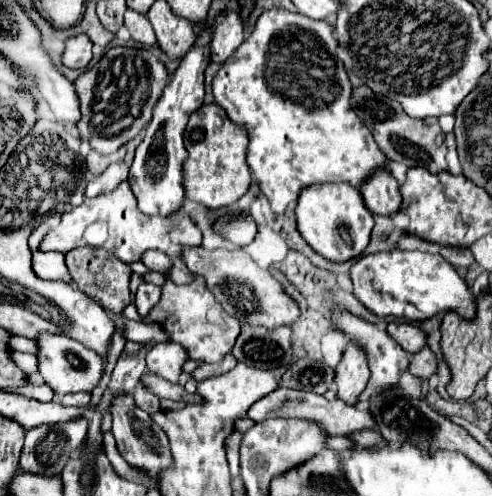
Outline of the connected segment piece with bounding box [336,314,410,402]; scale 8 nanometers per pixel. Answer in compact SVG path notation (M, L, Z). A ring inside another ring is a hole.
M344 314L344 316L336 322L336 326L338 326L340 330L344 330L354 342L358 342L358 344L364 348L364 352L368 352L368 364L370 364L372 376L370 376L370 382L368 382L366 390L358 396L358 402L368 402L372 396L378 396L378 394L382 394L382 392L398 386L398 374L402 374L402 372L408 370L410 352L406 352L384 328L380 330L378 326L366 322L366 320L362 320L362 318L358 318L358 316Z

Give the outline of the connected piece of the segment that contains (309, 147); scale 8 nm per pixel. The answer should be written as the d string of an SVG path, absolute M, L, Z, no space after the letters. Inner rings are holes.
M272 8L268 12L264 12L258 20L256 20L256 26L252 32L246 34L244 42L236 48L236 52L222 64L222 68L218 70L218 74L214 76L214 82L212 82L212 92L214 92L214 102L218 106L222 106L228 116L234 120L234 122L244 122L248 126L248 136L250 136L250 144L248 144L248 166L250 166L250 172L252 172L252 178L254 182L260 186L260 190L264 192L264 196L270 200L270 206L272 206L272 212L276 214L282 214L284 210L288 208L294 208L296 204L296 196L300 194L300 188L308 186L308 184L316 184L316 182L352 182L352 186L360 186L360 182L378 166L388 166L390 160L380 152L380 148L376 146L368 126L356 116L352 104L350 104L350 98L352 98L352 84L350 84L350 78L348 78L348 72L346 72L346 66L338 54L338 42L336 38L332 36L332 26L326 22L326 20L310 20L306 18L304 14L294 14L294 12L288 12L288 10L280 10L280 8Z

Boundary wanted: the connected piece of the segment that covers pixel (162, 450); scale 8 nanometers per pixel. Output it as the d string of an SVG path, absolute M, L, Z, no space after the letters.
M118 396L114 402L112 402L112 408L110 408L112 416L114 416L114 422L112 422L112 432L114 432L114 438L116 438L116 446L118 446L118 452L120 456L134 468L144 468L146 472L154 474L158 478L160 470L164 468L170 468L174 464L172 460L172 454L170 450L166 448L166 434L150 420L148 414L138 416L138 408L132 400L132 396Z

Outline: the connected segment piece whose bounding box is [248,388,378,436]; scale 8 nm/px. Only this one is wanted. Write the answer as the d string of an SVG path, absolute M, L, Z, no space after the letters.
M276 388L272 394L264 396L252 408L248 410L248 418L254 422L268 420L268 418L308 418L308 420L320 420L324 428L328 428L330 436L350 436L358 430L374 430L378 428L372 412L368 406L362 404L346 404L344 400L326 400L324 396L318 396L314 392L304 390L290 390L290 388Z

